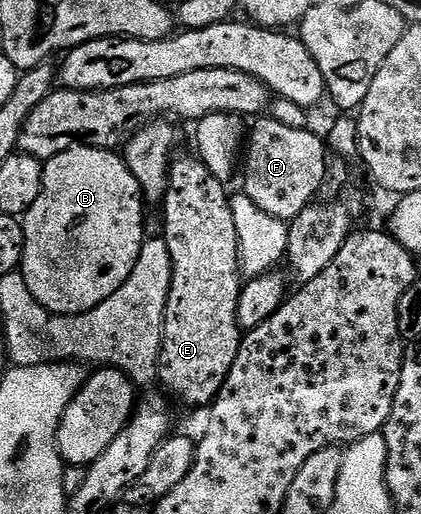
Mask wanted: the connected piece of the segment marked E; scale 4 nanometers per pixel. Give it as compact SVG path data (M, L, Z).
M183 154L175 155L173 159L171 159L170 181L166 187L165 201L161 205L161 208L163 207L162 216L166 219L164 239L168 246L168 252L171 255L171 288L168 294L166 313L163 318L162 352L159 354L157 379L160 381L160 384L163 384L163 386L167 388L165 391L169 393L171 397L179 396L190 408L203 407L202 409L205 409L217 400L220 390L232 370L232 362L236 362L236 354L242 349L244 330L238 324L238 303L240 302L244 277L242 274L242 263L240 262L240 242L236 238L236 222L232 219L232 206L230 205L231 193L229 191L226 192L227 185L223 183L223 181L215 178L212 170L208 170L208 166L204 166L204 162L198 159L197 155L182 155Z

